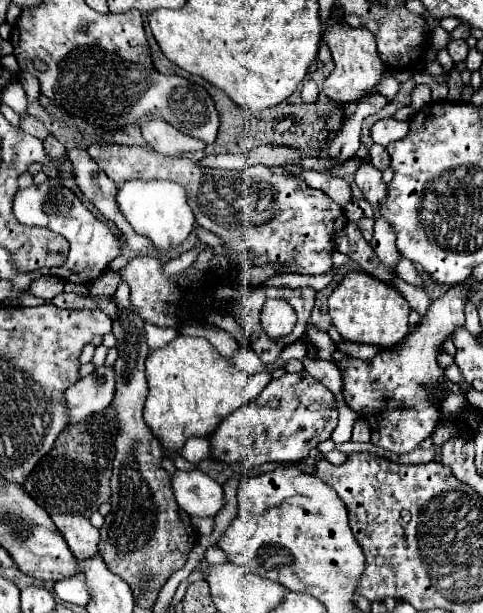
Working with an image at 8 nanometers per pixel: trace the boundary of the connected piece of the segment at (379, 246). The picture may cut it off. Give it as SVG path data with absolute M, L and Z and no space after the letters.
M383 219L375 221L375 233L373 233L373 239L369 241L369 245L373 247L373 251L377 253L381 263L389 265L391 269L397 269L401 255L395 249L395 233L387 225L387 221L383 221Z

